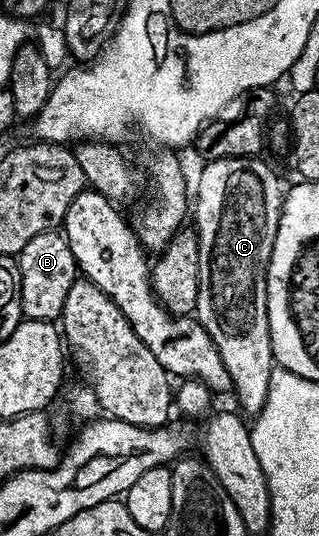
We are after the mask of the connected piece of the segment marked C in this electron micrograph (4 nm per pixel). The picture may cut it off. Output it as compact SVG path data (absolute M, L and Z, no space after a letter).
M257 156L205 161L200 179L194 182L194 228L200 240L200 291L194 317L204 325L206 332L210 332L222 362L230 372L234 395L240 401L239 409L248 416L262 412L274 369L268 315L268 265L274 252L274 238L278 236L280 210L284 207L280 182L262 159Z

